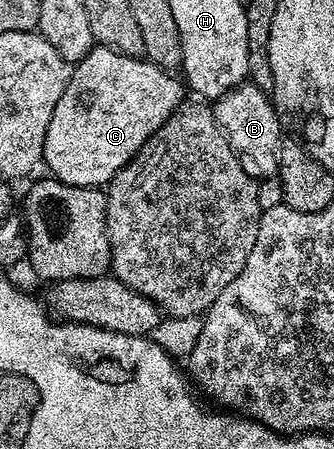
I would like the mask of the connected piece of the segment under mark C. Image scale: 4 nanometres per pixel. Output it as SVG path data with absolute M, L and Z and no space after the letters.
M94 45L81 61L72 67L67 88L55 104L51 124L43 144L43 166L52 177L68 186L108 187L109 181L143 148L143 144L182 105L187 94L180 77L156 66L142 56L132 58L106 46Z

